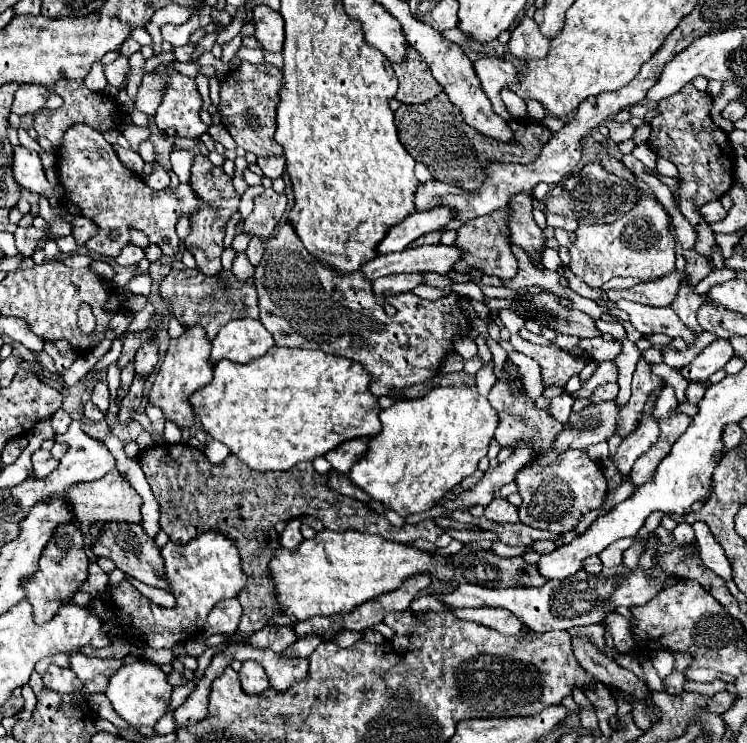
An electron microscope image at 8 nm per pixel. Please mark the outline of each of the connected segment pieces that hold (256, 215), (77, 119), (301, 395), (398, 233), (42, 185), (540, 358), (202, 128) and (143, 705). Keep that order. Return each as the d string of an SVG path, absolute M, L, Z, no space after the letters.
M265 189L259 197L255 197L255 207L249 217L243 221L243 233L259 239L269 239L285 215L287 199L285 195L275 193L273 189Z
M69 79L55 81L53 91L55 91L59 97L63 97L63 105L61 105L59 109L47 109L47 107L45 107L45 109L37 111L37 115L35 115L35 125L33 125L35 131L37 131L37 135L47 137L47 139L53 143L53 147L59 147L59 145L61 145L65 131L67 131L71 125L75 125L75 123L85 123L85 125L89 125L89 127L101 131L101 133L105 133L105 131L117 127L117 123L119 123L119 107L117 107L117 103L115 103L113 99L105 97L105 95L99 95L99 93L89 91L89 89L85 87L83 79L81 79L81 81L69 81Z
M271 347L269 353L265 353L263 357L257 357L245 365L241 363L231 363L231 361L225 361L221 359L217 365L215 365L215 377L213 381L199 389L197 393L191 395L191 405L193 405L193 411L195 415L201 419L201 425L203 429L217 441L225 443L233 455L237 455L241 461L245 461L251 469L255 471L287 471L291 469L293 465L301 463L301 461L313 461L315 457L321 457L325 455L327 451L335 449L337 445L345 443L345 441L351 441L351 439L361 439L361 437L375 437L381 433L381 423L379 423L379 403L377 403L377 397L369 391L369 373L365 371L365 367L361 367L359 363L355 361L349 361L347 357L339 357L339 355L329 355L329 353L323 353L323 351L305 351L305 349L289 349L289 347Z
M433 207L429 211L413 213L413 215L405 217L405 221L393 225L385 233L385 237L377 245L377 255L407 249L409 243L413 243L415 239L419 239L421 235L425 235L429 231L441 229L449 221L453 221L453 213L449 209L441 209L441 207Z
M21 145L13 147L13 179L31 193L57 197L55 187L45 179L45 171L37 151L29 151Z
M519 333L511 335L511 345L519 353L525 353L525 355L529 355L531 359L535 359L539 363L545 387L551 387L551 385L565 387L567 381L573 375L579 375L581 369L585 367L585 359L577 359L569 351L563 351L555 345L527 343L525 339L521 339Z
M169 69L169 85L163 91L163 99L155 113L155 125L161 131L173 129L179 137L201 137L207 133L209 125L205 125L199 117L199 109L203 105L201 95L197 91L195 79Z
M135 661L131 665L123 665L117 673L111 675L111 683L105 691L117 715L133 727L153 727L165 713L171 701L173 687L167 683L167 673L163 673L157 665Z

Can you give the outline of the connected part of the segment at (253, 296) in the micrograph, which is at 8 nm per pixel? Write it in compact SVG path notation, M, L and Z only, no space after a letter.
M173 269L161 281L159 295L167 305L167 309L171 311L171 315L175 315L175 319L183 327L195 327L195 325L203 327L209 341L213 341L217 331L233 319L243 319L243 317L259 319L257 291L253 281L241 283L231 275L231 271L223 271L219 277L209 277L203 275L199 269L183 269L183 271Z

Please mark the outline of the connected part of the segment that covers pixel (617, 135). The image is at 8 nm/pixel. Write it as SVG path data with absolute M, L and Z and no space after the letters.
M607 119L607 129L609 129L609 137L615 141L615 143L621 143L621 141L627 141L633 137L635 133L635 127L627 121L627 123L617 123L615 119Z

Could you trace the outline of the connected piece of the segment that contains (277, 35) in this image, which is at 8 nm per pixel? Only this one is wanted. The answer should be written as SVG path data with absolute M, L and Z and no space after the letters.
M259 5L255 11L255 37L265 51L281 51L283 45L283 17L267 5Z

